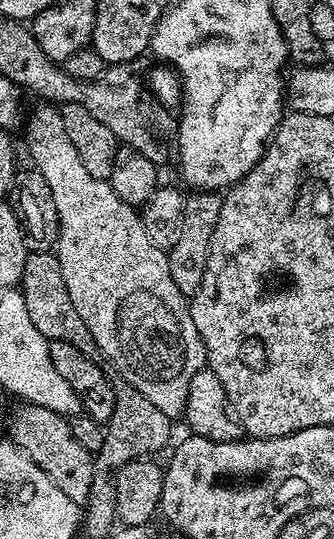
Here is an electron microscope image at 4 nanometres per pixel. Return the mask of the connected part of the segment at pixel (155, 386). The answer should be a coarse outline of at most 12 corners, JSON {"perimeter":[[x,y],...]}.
{"perimeter":[[58,105],[26,115],[57,257],[96,351],[167,418],[207,366],[140,211]]}

